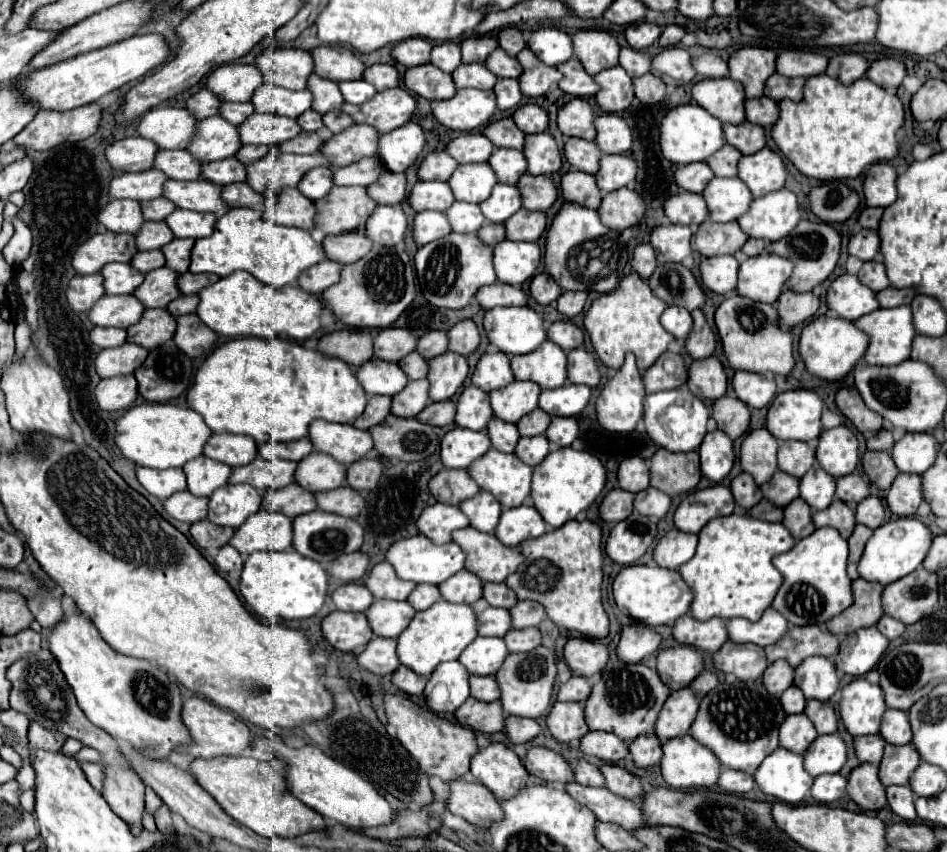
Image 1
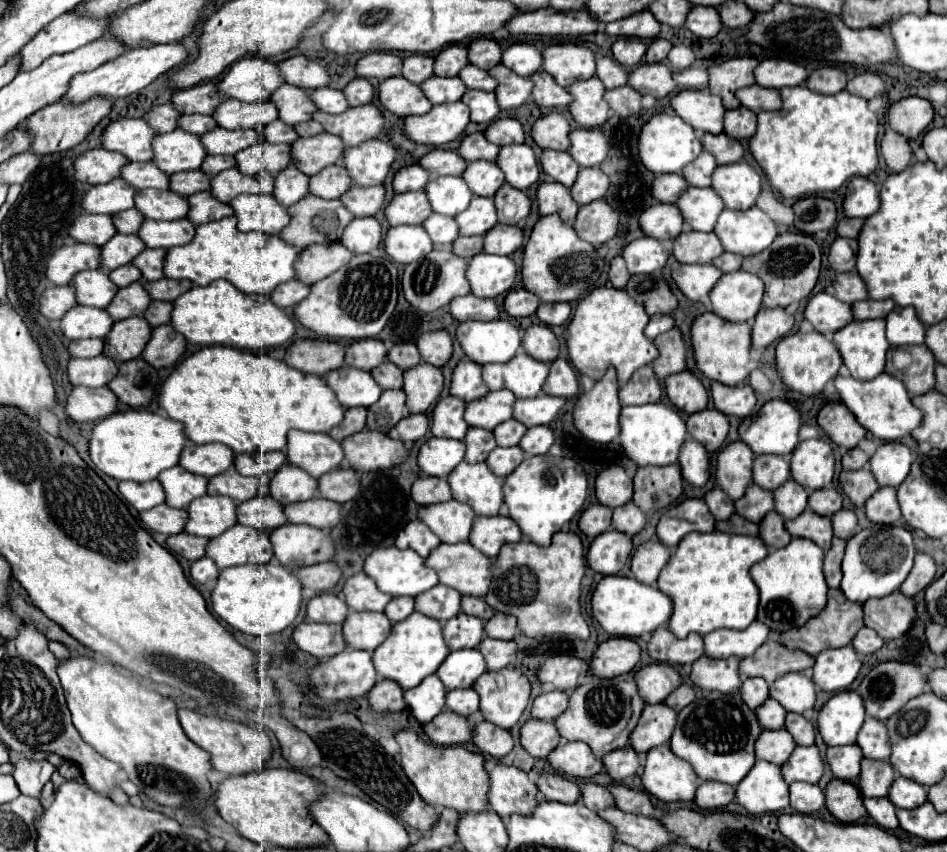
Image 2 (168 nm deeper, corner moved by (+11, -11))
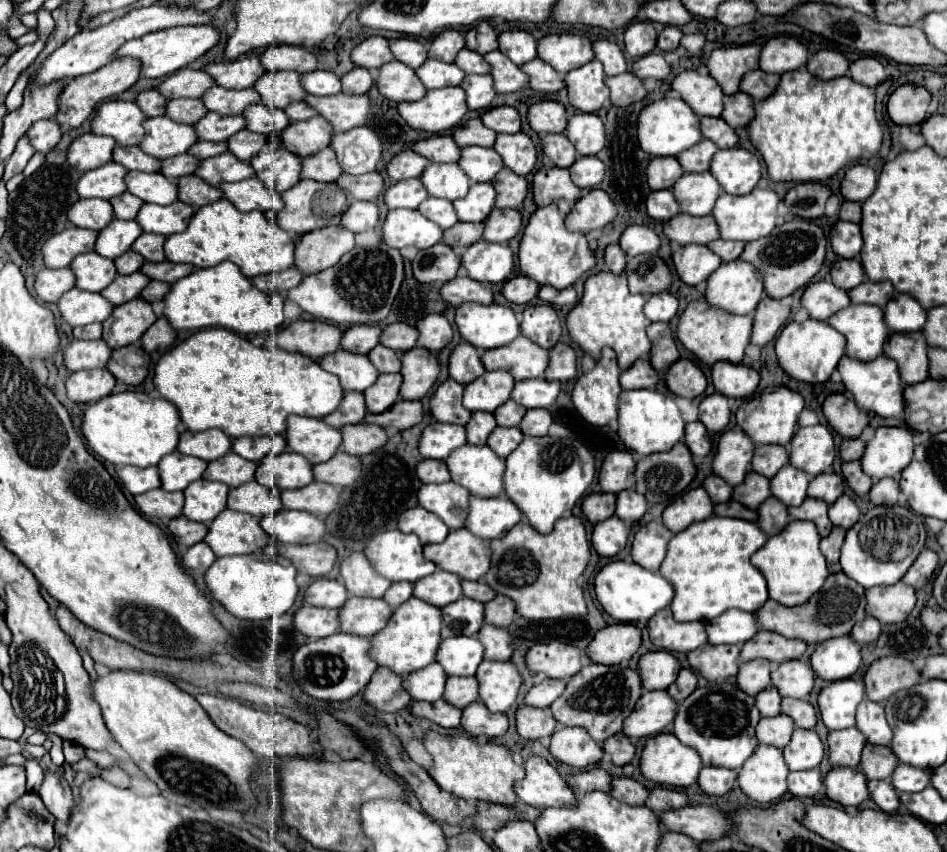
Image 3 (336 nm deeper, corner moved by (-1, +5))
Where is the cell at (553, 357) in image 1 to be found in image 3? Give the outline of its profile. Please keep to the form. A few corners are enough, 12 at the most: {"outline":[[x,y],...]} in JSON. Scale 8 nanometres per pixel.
{"outline":[[526,336],[484,350],[486,370],[544,378],[548,350]]}

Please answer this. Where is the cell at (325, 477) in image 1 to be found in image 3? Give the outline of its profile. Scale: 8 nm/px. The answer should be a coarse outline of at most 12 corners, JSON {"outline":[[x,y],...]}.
{"outline":[[296,452],[274,454],[280,490],[314,482],[312,464]]}

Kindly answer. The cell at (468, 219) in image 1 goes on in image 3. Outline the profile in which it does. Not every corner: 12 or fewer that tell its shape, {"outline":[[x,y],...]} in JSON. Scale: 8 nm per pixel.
{"outline":[[426,198],[418,208],[442,230],[458,222],[452,202]]}

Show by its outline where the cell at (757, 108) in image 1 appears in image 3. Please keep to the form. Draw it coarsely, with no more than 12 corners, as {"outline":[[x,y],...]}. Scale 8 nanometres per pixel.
{"outline":[[744,92],[724,96],[722,118],[732,128],[748,126],[754,100]]}

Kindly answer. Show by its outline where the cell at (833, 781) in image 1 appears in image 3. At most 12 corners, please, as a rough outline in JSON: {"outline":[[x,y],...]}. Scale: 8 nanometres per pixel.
{"outline":[[818,768],[790,772],[788,792],[814,796],[824,778]]}

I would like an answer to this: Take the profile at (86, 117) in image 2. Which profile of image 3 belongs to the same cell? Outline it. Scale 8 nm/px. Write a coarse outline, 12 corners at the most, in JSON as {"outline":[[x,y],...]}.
{"outline":[[112,60],[66,82],[56,122],[78,128],[98,102],[122,94],[140,62]]}

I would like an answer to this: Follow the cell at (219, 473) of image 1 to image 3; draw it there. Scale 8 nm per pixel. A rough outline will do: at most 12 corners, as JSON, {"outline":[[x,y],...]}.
{"outline":[[178,450],[158,464],[166,492],[200,480],[208,464]]}

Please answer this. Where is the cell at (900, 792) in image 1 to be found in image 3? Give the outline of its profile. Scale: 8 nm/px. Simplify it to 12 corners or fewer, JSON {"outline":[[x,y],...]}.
{"outline":[[890,780],[868,782],[880,810],[898,812],[900,798]]}

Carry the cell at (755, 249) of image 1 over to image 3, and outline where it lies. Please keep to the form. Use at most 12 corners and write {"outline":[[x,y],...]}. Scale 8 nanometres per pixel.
{"outline":[[718,238],[708,244],[722,262],[740,258],[744,242]]}

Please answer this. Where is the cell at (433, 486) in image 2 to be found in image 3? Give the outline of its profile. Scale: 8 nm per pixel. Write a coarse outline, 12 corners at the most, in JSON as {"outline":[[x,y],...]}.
{"outline":[[422,460],[416,466],[424,484],[450,480],[448,466],[442,460]]}

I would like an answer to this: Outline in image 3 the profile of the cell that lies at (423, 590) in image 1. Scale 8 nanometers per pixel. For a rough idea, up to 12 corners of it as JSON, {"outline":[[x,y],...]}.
{"outline":[[394,582],[384,600],[398,608],[414,590],[414,584]]}

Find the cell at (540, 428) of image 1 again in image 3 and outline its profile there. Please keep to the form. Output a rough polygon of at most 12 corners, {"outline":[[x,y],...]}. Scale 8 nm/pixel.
{"outline":[[508,400],[496,408],[498,426],[518,426],[524,406]]}

